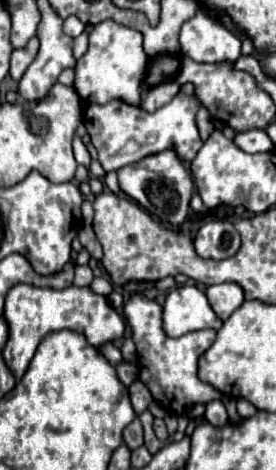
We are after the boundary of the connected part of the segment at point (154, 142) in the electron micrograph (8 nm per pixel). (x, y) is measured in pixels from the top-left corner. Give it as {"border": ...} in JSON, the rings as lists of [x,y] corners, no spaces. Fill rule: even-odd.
{"border":[[[178,94],[172,102],[158,108],[154,114],[148,114],[140,110],[138,106],[124,104],[122,100],[114,100],[108,104],[88,104],[84,114],[84,124],[90,136],[91,142],[98,153],[98,162],[104,166],[106,172],[120,170],[122,166],[134,164],[144,156],[158,154],[164,150],[176,150],[180,160],[190,162],[200,146],[200,134],[196,126],[196,112],[200,108],[200,102],[196,96]]]}

